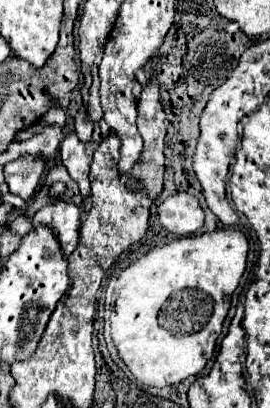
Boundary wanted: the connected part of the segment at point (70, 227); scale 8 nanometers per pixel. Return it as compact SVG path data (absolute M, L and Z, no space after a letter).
M54 201L52 205L42 207L34 219L32 219L34 227L36 225L50 225L60 239L62 245L62 253L70 255L80 239L80 207L76 205L68 205L64 201Z

